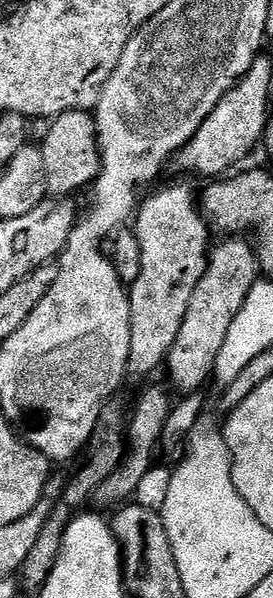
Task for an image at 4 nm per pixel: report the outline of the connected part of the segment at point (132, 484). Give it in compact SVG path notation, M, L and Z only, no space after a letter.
M165 387L146 388L141 393L140 400L134 403L126 428L126 454L119 469L110 473L110 477L106 477L106 481L102 481L102 485L96 487L94 503L98 506L116 509L127 504L135 496L142 477L146 477L146 473L150 473L150 469L157 466L158 456L161 454L163 430L174 406L174 399L168 396L169 388Z

